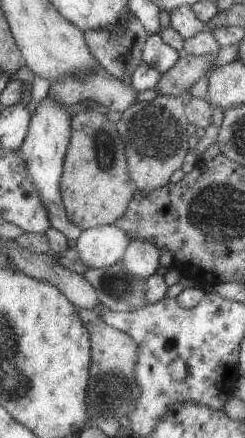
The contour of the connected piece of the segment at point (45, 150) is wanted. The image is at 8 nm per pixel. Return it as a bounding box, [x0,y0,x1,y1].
[17,96,81,241]

